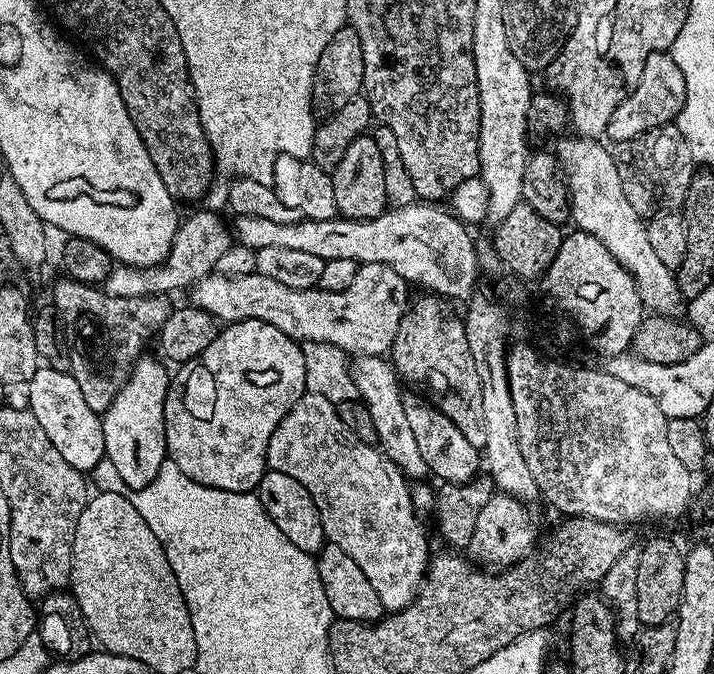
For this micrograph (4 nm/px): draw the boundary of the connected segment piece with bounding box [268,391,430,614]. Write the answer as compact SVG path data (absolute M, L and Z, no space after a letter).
M307 391L298 398L286 418L278 422L274 434L270 434L268 468L273 472L290 474L294 482L302 482L302 486L306 486L306 494L310 494L310 498L314 498L314 506L318 506L327 543L346 550L346 554L354 558L358 570L362 570L362 574L370 578L370 586L378 590L385 613L400 612L415 602L427 574L430 551L424 528L412 505L409 481L377 445L354 438L354 434L342 426L342 418L338 418L338 410L329 398Z

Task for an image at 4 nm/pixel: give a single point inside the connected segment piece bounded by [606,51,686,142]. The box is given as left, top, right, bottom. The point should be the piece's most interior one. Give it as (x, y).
(659, 97)

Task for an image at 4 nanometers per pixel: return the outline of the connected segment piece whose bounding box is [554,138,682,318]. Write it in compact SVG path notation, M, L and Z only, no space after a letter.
M571 139L562 141L554 148L554 152L566 177L570 193L570 216L573 221L576 219L575 227L586 234L594 234L594 238L598 238L598 242L602 242L602 246L614 254L616 261L634 278L638 294L649 313L679 317L682 297L676 273L662 266L661 260L650 247L645 217L640 216L634 206L630 206L622 190L622 178L618 178L615 155L611 151L607 152L599 139Z

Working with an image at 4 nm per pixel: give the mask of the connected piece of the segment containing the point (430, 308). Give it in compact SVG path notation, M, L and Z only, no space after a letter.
M432 298L425 308L413 311L402 321L390 349L390 363L405 385L424 384L432 395L434 407L450 418L475 448L483 449L486 417L482 411L482 382L474 366L474 354L470 354L470 342L466 342L463 319L459 315L444 316L439 303L439 299Z

